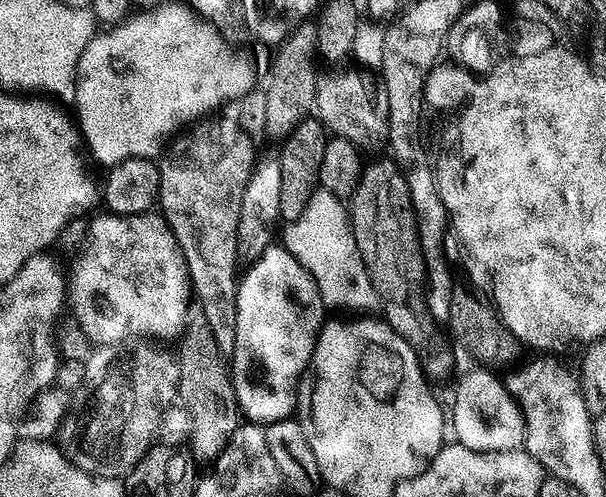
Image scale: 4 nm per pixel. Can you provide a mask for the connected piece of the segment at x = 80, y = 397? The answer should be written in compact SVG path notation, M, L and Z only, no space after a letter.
M96 346L88 355L88 361L84 363L84 379L74 391L68 414L60 425L58 445L73 464L82 468L82 472L96 478L123 479L157 441L156 433L162 412L178 394L180 367L173 355L171 358L160 350L147 350L144 346L132 351L115 350L114 346Z

